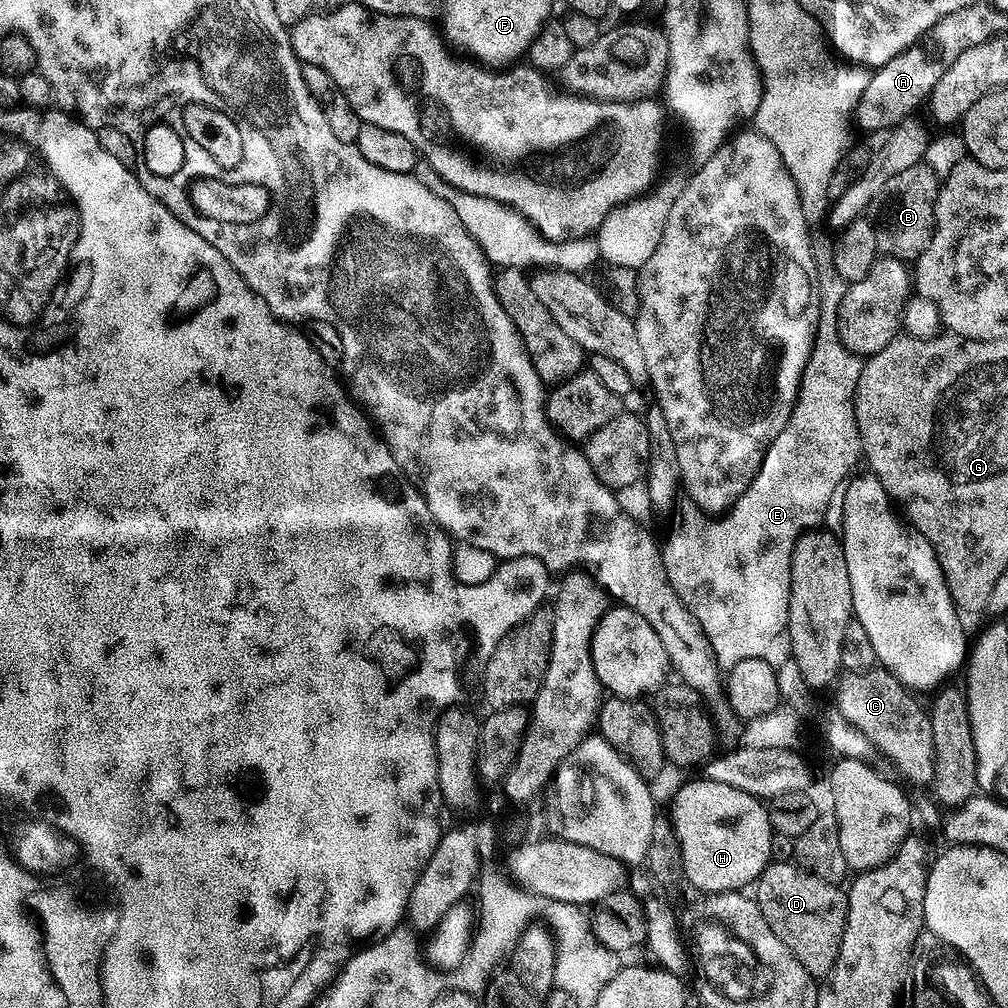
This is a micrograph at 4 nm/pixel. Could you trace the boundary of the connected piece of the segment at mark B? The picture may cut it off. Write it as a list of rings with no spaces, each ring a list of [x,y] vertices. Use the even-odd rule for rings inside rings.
[[[928,162],[910,166],[910,170],[902,170],[902,174],[892,179],[883,201],[884,213],[878,219],[880,242],[891,259],[915,262],[930,246],[930,238],[936,229],[936,199],[941,183],[935,167]]]

